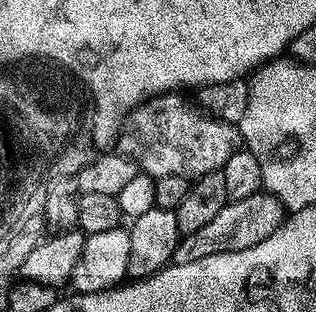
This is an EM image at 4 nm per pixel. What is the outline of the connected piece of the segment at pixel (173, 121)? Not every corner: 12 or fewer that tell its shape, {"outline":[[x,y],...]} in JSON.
{"outline":[[152,97],[125,118],[117,152],[157,179],[219,172],[237,124]]}

